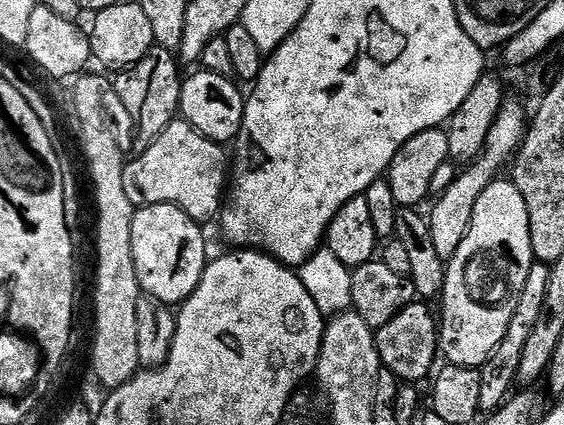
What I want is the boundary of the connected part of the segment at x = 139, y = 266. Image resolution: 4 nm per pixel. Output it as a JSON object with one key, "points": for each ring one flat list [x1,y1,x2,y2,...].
{"points":[[144,204,132,213,132,253,136,277,143,295,158,298,158,302,169,306,179,306,189,300,200,285,200,279,209,263,208,248,204,245,204,232,201,225,190,214,186,214,173,204]]}

